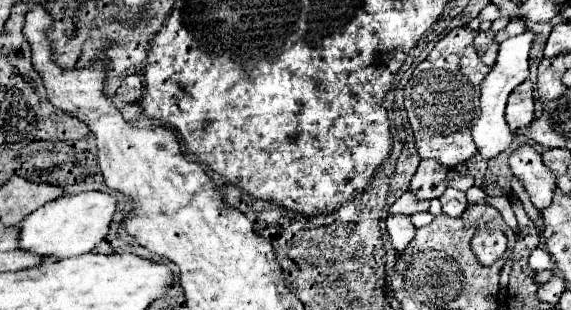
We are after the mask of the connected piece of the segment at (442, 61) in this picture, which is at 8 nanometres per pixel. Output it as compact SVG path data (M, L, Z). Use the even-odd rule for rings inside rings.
M466 26L454 28L438 44L432 48L428 58L418 64L404 88L404 104L408 112L408 120L414 126L412 118L426 118L430 116L430 128L434 130L414 130L416 148L422 158L434 158L444 162L444 166L456 168L460 162L470 160L476 154L476 146L472 142L470 130L472 122L476 122L478 98L480 98L480 84L486 78L490 66L486 66L474 48L476 30L468 30ZM438 90L442 92L442 102L438 102Z

